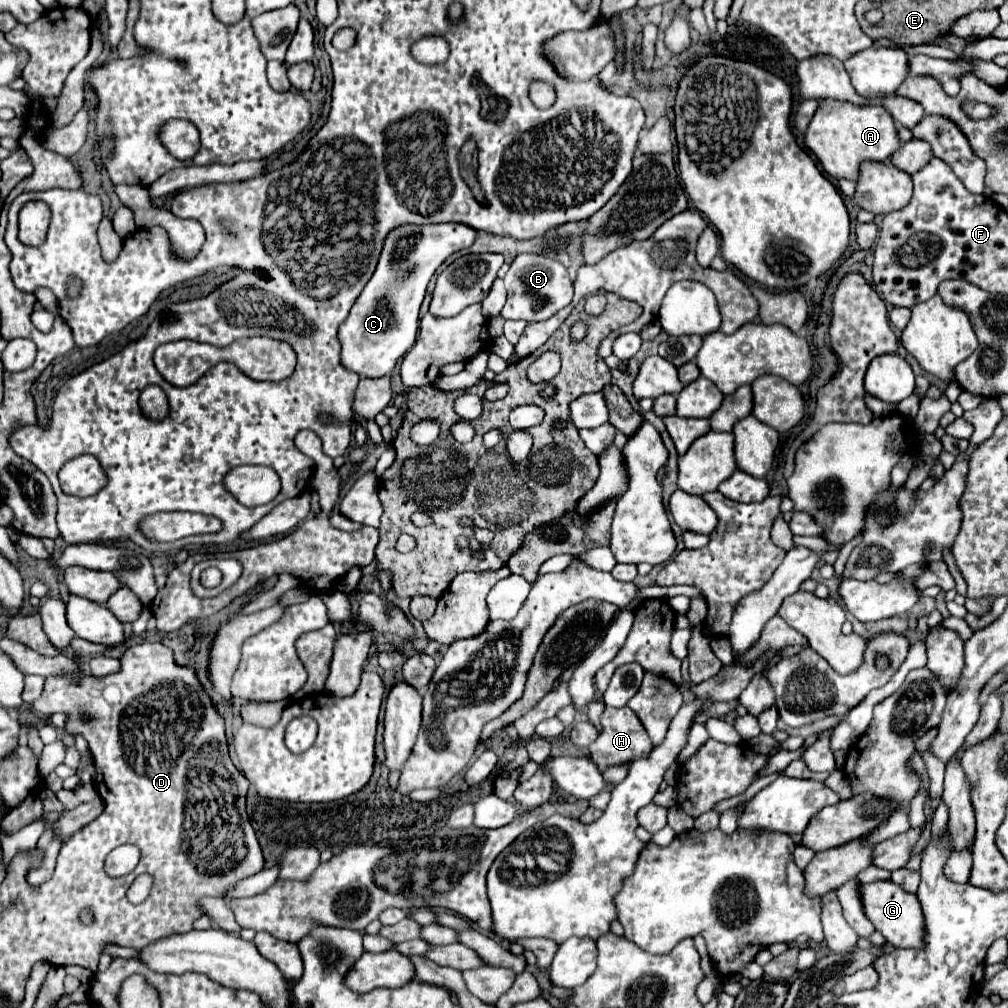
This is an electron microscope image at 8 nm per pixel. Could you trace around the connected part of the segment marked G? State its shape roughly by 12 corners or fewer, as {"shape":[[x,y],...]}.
{"shape":[[891,880],[861,884],[867,918],[895,948],[923,948],[915,894]]}

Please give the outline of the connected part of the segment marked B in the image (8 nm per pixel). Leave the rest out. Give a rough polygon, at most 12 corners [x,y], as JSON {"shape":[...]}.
{"shape":[[519,254],[505,276],[507,320],[539,322],[573,298],[567,268]]}

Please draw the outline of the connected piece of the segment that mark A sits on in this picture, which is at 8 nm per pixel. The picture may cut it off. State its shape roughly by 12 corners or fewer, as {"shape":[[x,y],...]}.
{"shape":[[819,102],[805,144],[831,178],[901,146],[881,104]]}

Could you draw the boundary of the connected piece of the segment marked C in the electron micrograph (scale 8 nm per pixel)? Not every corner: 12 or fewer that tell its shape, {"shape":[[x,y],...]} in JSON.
{"shape":[[405,224],[339,328],[343,366],[391,374],[465,224]]}

